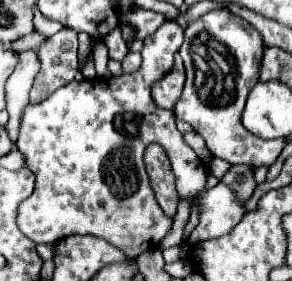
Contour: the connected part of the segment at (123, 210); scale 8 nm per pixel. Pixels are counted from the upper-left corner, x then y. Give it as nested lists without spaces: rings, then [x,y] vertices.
[[[166,21],[158,31],[144,39],[142,47],[142,65],[138,71],[130,75],[110,77],[110,79],[84,79],[72,81],[60,89],[56,89],[46,101],[38,105],[28,105],[22,115],[22,127],[18,137],[18,149],[26,157],[26,167],[36,177],[34,193],[22,201],[18,209],[18,227],[20,231],[36,243],[56,243],[68,235],[96,235],[110,241],[118,247],[126,257],[136,259],[144,251],[156,249],[158,243],[172,227],[172,219],[164,215],[160,205],[152,195],[152,185],[144,167],[144,149],[150,143],[158,143],[166,149],[172,169],[176,175],[176,187],[180,199],[190,199],[192,203],[200,203],[200,225],[190,233],[188,245],[196,245],[198,241],[206,241],[212,237],[222,237],[230,233],[240,217],[246,213],[246,201],[240,201],[238,195],[219,182],[214,189],[204,189],[206,185],[206,167],[194,153],[194,149],[184,141],[182,133],[174,125],[174,113],[168,109],[160,109],[150,91],[160,77],[172,71],[174,55],[184,43],[184,29],[176,21]]]

